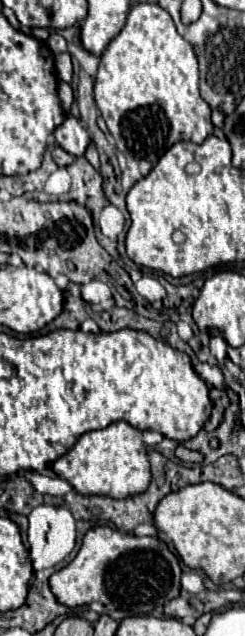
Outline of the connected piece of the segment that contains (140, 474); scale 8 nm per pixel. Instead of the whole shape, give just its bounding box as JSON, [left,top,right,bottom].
[54,421,150,497]

